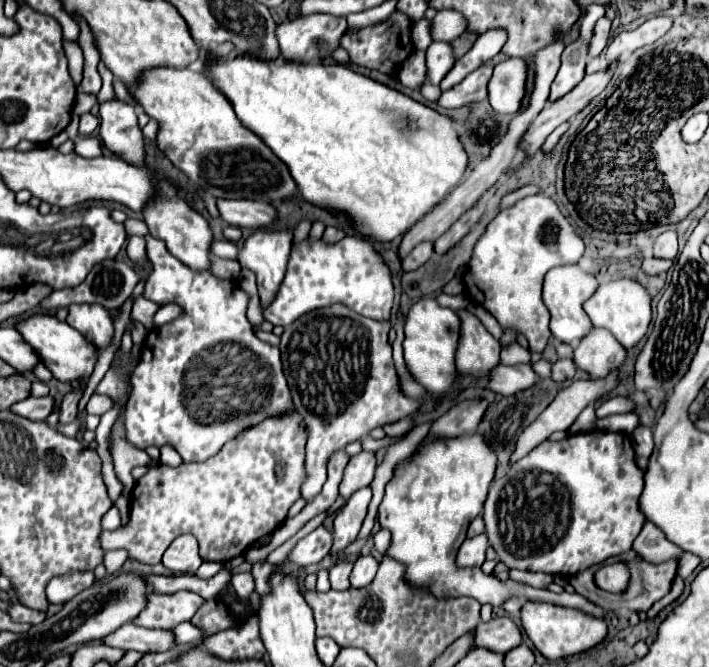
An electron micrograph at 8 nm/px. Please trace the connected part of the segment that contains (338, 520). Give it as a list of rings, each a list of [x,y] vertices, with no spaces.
[[[371,486],[361,488],[359,492],[355,492],[347,504],[337,512],[335,516],[335,526],[333,526],[333,546],[331,546],[331,556],[339,554],[341,550],[345,550],[351,542],[355,542],[363,518],[367,514],[367,506],[371,502]]]

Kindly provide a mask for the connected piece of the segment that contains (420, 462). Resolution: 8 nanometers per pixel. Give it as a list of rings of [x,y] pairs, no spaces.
[[[465,434],[461,438],[437,440],[437,442],[425,444],[413,454],[413,458],[409,458],[407,462],[399,462],[391,482],[385,486],[385,496],[383,496],[383,502],[379,504],[379,516],[377,516],[381,528],[391,532],[391,544],[389,544],[385,554],[405,566],[405,576],[403,578],[413,588],[425,588],[425,590],[429,588],[429,592],[437,598],[439,596],[441,598],[467,596],[467,598],[475,598],[481,604],[501,606],[509,598],[517,596],[517,598],[523,598],[523,600],[535,600],[535,602],[555,604],[555,606],[563,606],[563,608],[575,608],[575,610],[581,610],[589,616],[605,618],[605,610],[601,606],[593,604],[585,596],[579,596],[577,592],[573,592],[573,594],[569,594],[569,592],[555,594],[547,588],[539,590],[539,588],[533,588],[529,584],[515,582],[511,578],[509,580],[499,580],[493,574],[485,574],[481,568],[461,568],[455,562],[457,552],[459,552],[461,544],[467,538],[467,528],[469,528],[471,520],[477,514],[481,514],[481,510],[483,510],[483,504],[487,500],[487,492],[489,492],[489,484],[495,476],[495,462],[497,462],[497,456],[493,456],[493,452],[489,452],[489,448],[485,448],[485,442],[477,434]]]

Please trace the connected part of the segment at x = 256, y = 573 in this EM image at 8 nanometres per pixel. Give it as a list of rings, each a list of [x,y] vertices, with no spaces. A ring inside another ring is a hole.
[[[261,562],[261,564],[255,564],[253,566],[253,578],[255,578],[255,592],[261,594],[265,592],[265,588],[269,588],[267,580],[269,580],[269,572],[273,572],[273,564],[267,564],[267,562]]]

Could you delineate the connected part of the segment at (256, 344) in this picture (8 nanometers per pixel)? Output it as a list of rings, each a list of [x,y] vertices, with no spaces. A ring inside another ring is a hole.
[[[145,236],[147,254],[153,262],[153,272],[145,280],[143,298],[157,304],[175,302],[183,308],[183,316],[153,328],[145,338],[147,352],[141,352],[140,360],[131,376],[131,398],[125,412],[125,428],[129,442],[145,450],[147,446],[161,448],[163,444],[173,444],[185,462],[203,462],[219,452],[219,448],[231,440],[237,432],[257,424],[263,416],[273,416],[293,410],[287,380],[283,376],[279,348],[269,346],[255,338],[251,324],[245,316],[249,296],[235,282],[219,282],[211,272],[189,272],[167,250],[163,240]],[[229,342],[229,358],[195,358],[217,344]]]

